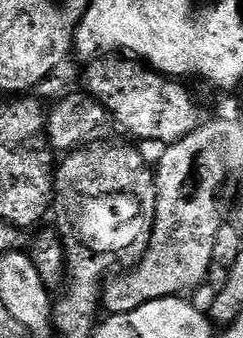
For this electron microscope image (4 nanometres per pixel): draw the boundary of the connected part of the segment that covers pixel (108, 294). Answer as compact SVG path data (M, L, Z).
M194 133L188 136L190 140L184 137L174 144L165 145L161 149L158 168L153 169L156 186L154 231L145 245L142 261L131 272L115 275L102 285L100 304L111 316L128 314L136 310L136 306L144 306L144 302L190 294L186 292L207 283L220 231L218 223L222 220L218 213L220 200L202 196L202 188L195 187L194 152L198 152L198 148L194 148Z

